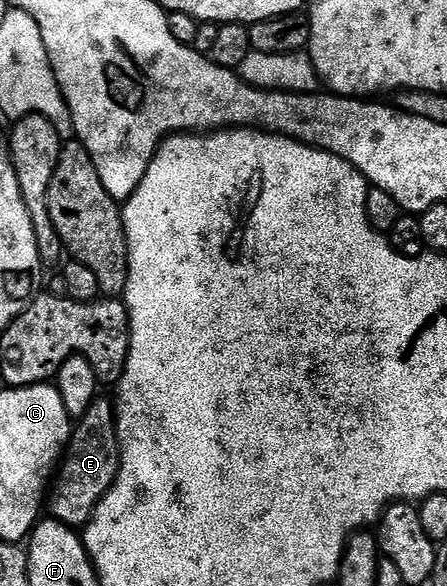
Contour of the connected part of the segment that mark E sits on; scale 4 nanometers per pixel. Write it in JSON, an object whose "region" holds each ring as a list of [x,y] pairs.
{"region":[[[95,398],[94,403],[88,405],[88,413],[84,413],[84,417],[73,424],[70,441],[66,444],[56,478],[48,491],[49,514],[60,520],[65,527],[85,528],[96,505],[105,497],[114,478],[118,476],[122,452],[118,442],[116,407],[111,400],[109,403],[102,398]]]}

